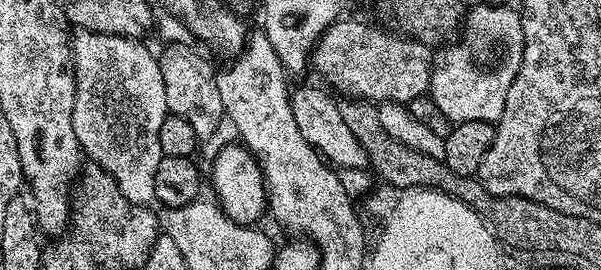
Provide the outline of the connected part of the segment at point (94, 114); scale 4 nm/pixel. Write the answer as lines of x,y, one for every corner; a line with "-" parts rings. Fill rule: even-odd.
80,32
71,39
72,47
72,69
76,72
76,99
74,100
74,136
78,136
78,144
81,151
85,155
92,157
91,161
95,165
102,167
113,180
118,184
118,188
122,188
122,196
126,196
126,200
130,200
139,206
148,206
156,202
154,196
154,175
158,173
158,164
163,160
164,153
160,147
158,140
158,132
162,132
162,120
168,118
168,105
166,104
166,84
162,84
162,72
160,71
160,63
157,55
151,54
143,45
143,41
135,38
123,38
122,36
114,36
113,34
90,34

